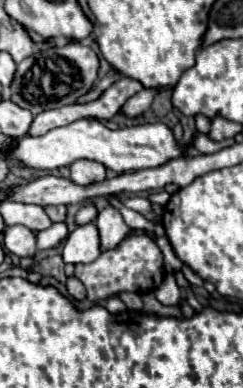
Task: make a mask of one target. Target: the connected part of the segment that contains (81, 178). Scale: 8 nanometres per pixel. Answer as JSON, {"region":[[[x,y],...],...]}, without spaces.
{"region":[[[80,159],[70,165],[70,181],[76,185],[90,185],[106,179],[106,167],[96,161]]]}

